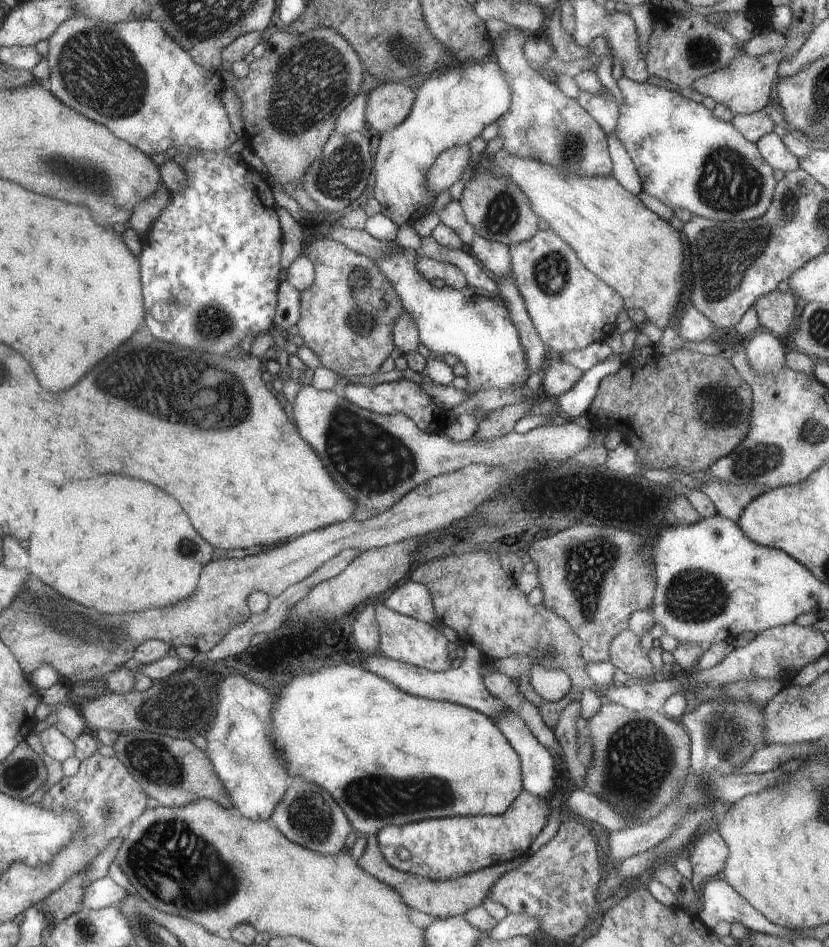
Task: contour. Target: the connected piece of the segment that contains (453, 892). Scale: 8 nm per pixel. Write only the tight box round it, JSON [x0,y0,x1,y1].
[357,835,524,919]

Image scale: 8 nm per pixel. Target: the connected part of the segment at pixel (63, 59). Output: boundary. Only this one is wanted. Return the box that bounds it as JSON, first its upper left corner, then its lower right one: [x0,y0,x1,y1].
[42,15,237,157]

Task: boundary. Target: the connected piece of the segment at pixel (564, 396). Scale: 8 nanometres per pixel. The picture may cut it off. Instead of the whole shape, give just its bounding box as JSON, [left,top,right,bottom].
[555,354,621,418]

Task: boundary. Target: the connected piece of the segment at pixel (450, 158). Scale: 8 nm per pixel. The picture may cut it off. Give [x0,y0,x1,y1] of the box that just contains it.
[426,145,470,195]

